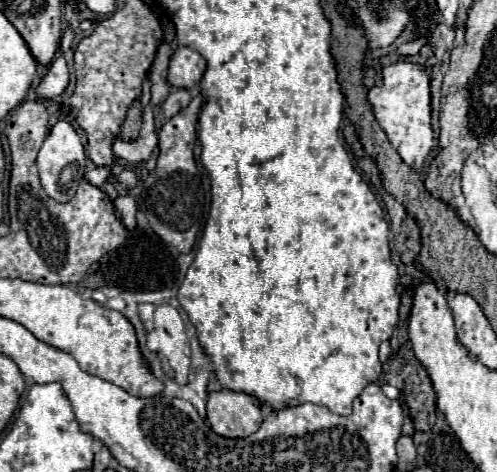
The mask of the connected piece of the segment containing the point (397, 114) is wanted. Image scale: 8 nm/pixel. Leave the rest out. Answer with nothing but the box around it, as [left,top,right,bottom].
[368,59,434,169]

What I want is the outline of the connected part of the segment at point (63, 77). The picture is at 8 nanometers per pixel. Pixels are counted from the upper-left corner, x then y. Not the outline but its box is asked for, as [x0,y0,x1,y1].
[36,57,68,99]

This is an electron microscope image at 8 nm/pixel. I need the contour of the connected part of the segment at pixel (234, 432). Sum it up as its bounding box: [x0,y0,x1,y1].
[208,389,262,437]

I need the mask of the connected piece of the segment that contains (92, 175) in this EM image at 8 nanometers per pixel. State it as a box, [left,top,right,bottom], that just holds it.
[86,167,110,187]

